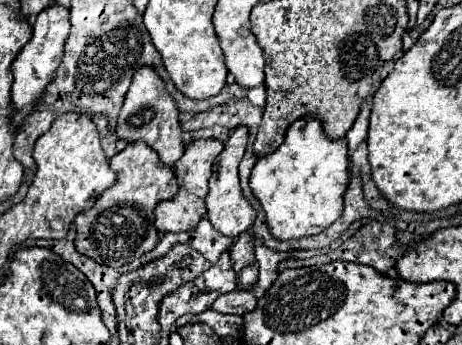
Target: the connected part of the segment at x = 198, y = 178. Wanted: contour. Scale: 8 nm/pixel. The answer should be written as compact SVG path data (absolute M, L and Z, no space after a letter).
M208 138L208 140L192 140L182 158L174 164L176 170L176 178L178 178L178 194L172 200L160 202L154 210L156 216L156 228L160 232L184 232L188 228L194 228L196 222L200 222L200 218L204 218L206 214L206 204L204 198L208 194L208 180L212 176L212 164L214 158L224 150L224 142L216 140L216 138Z

